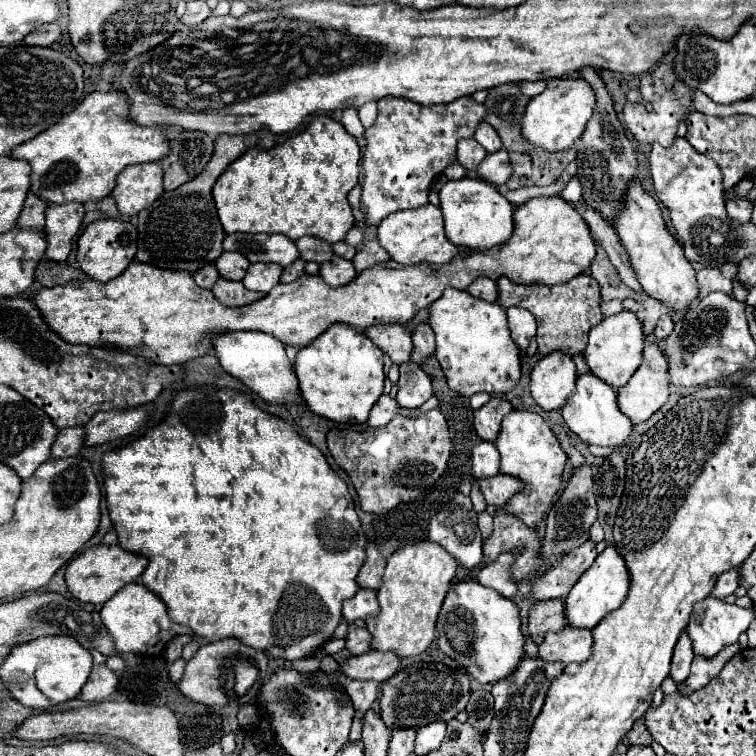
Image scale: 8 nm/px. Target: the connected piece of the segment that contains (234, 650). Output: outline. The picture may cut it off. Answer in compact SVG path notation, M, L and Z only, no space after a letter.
M225 638L219 642L211 642L211 644L203 644L199 646L199 650L193 654L191 660L187 660L181 682L179 682L179 690L191 698L193 702L199 704L207 704L207 706L223 706L229 704L231 698L225 694L223 690L223 680L221 680L221 666L227 658L235 658L241 652L241 642L237 642L235 638Z

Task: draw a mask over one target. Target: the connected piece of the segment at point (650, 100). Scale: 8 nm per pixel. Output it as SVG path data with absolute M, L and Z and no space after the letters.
M659 64L655 70L643 74L641 78L641 102L627 102L623 106L623 118L627 128L631 130L631 134L639 140L639 142L647 142L647 144L661 144L661 146L671 146L673 140L677 138L677 126L683 118L687 118L687 114L691 112L693 106L693 92L689 86L685 86L673 70L673 64Z

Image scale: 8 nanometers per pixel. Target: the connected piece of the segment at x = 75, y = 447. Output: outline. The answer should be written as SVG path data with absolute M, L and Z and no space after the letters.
M69 426L59 430L57 440L51 448L51 458L65 458L77 456L85 442L85 426Z

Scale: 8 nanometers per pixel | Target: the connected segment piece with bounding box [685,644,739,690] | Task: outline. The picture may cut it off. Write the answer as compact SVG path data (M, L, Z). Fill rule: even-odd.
M739 644L723 648L717 656L713 656L713 660L701 660L701 656L695 656L693 664L691 664L691 674L685 680L687 688L689 690L699 690L699 688L707 686L721 672L725 662L731 660L737 652L739 652Z

